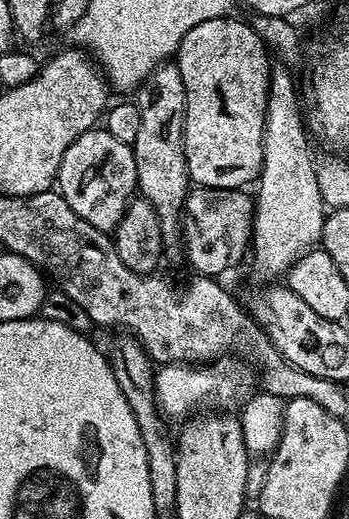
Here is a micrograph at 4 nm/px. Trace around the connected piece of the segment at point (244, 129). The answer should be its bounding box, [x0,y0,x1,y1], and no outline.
[174,16,270,190]

